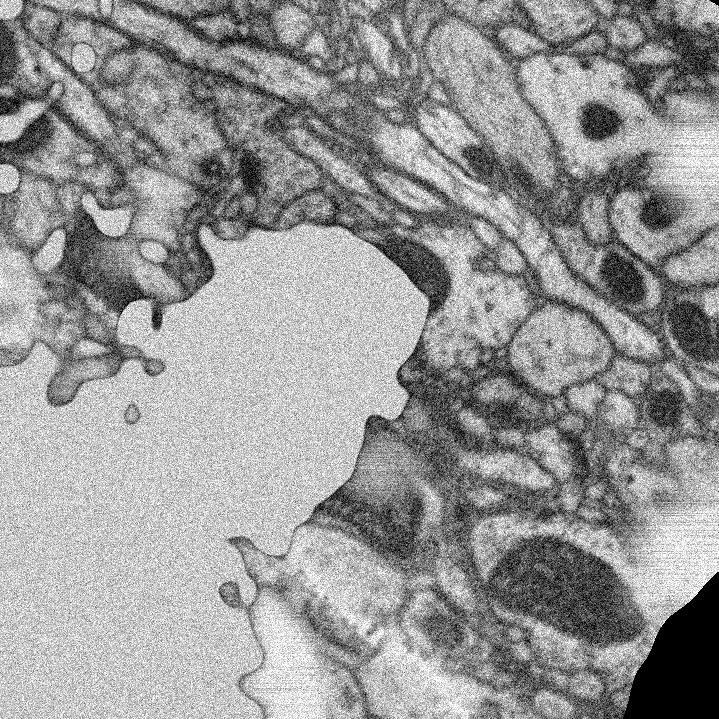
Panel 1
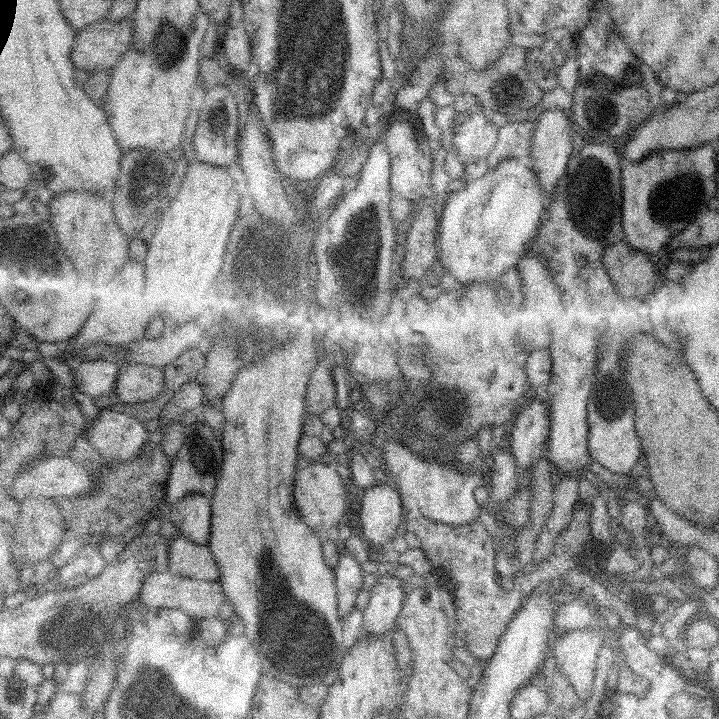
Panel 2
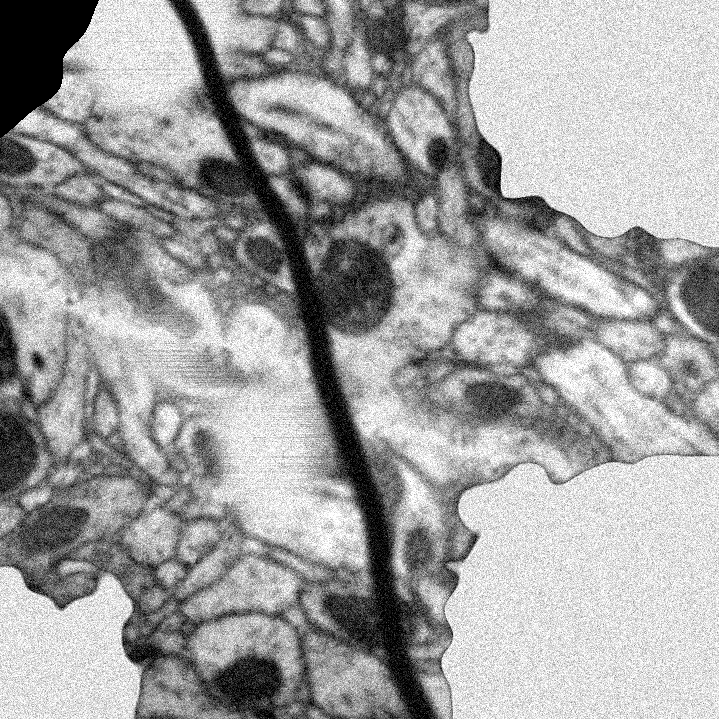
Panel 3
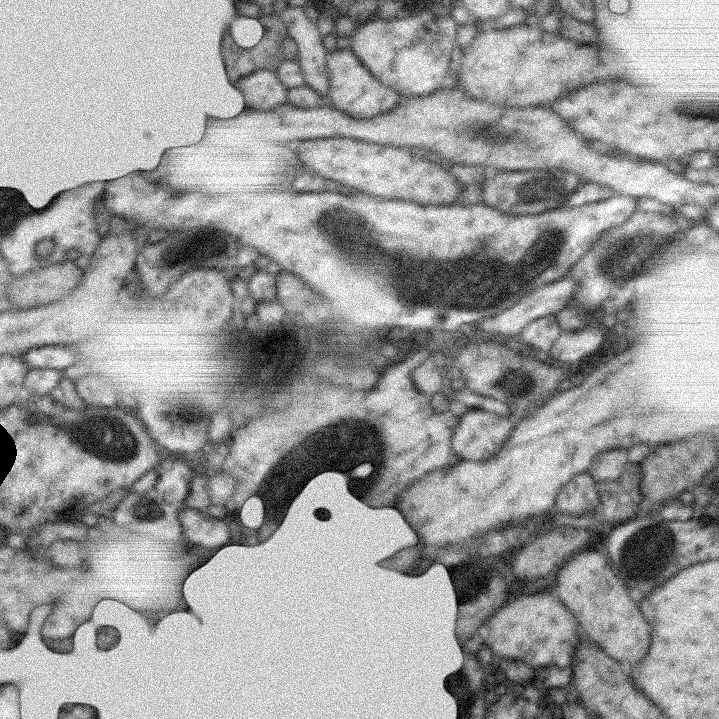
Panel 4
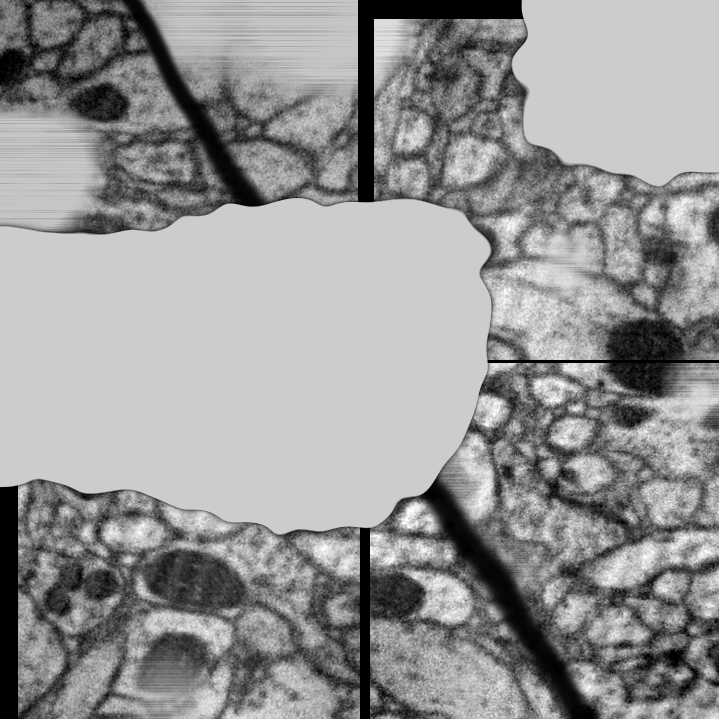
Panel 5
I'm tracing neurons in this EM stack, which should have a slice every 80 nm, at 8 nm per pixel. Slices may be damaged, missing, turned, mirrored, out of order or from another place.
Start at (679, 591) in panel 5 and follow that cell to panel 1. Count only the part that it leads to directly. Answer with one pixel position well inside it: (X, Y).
(220, 26)

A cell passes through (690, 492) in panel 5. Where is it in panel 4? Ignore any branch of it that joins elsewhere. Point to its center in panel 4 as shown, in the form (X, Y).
(41, 462)

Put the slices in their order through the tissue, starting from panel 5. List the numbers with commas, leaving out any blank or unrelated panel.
5, 2, 1, 3, 4

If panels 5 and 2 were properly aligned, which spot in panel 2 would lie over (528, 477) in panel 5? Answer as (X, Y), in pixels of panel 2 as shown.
(437, 558)

